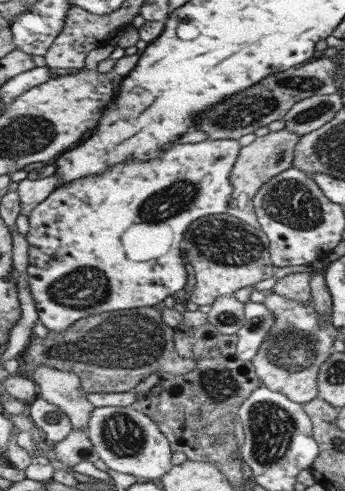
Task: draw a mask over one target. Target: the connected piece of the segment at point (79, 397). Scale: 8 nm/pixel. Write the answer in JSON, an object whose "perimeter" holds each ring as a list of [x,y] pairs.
{"perimeter":[[[37,365],[30,378],[37,386],[38,397],[45,398],[63,411],[72,428],[86,428],[93,405],[85,399],[75,373]]]}

